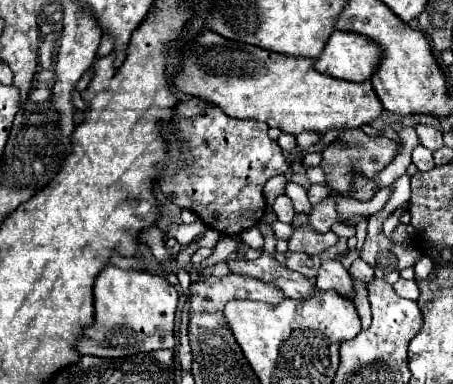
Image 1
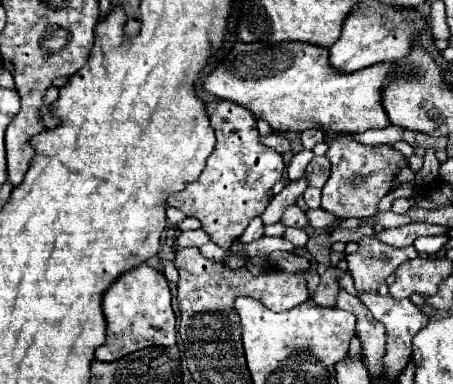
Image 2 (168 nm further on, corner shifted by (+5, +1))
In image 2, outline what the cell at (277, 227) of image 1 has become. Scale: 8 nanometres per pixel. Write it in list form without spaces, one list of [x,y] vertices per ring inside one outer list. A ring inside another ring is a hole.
[[[288,227],[284,233],[284,239],[292,241],[296,247],[304,247],[308,243],[308,233],[304,229],[290,229]]]

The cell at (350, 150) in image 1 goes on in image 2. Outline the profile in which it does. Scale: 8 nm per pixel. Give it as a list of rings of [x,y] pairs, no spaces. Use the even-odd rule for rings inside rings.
[[[324,155],[314,157],[306,167],[306,181],[310,187],[322,189],[324,183],[328,181],[328,175],[330,175],[330,161]]]

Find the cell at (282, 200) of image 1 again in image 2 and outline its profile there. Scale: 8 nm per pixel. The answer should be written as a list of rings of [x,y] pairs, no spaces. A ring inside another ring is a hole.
[[[298,205],[288,207],[288,209],[284,211],[282,223],[284,223],[286,227],[302,227],[302,229],[306,229],[306,227],[310,225],[310,223],[308,223],[308,219],[306,219],[306,213],[304,213]]]

